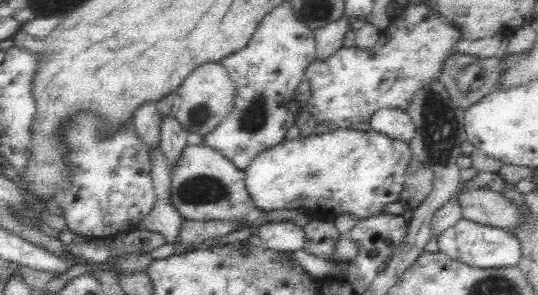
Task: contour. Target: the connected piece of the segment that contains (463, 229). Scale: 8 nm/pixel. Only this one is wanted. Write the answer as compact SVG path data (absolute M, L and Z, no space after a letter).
M463 217L453 227L445 229L436 240L439 252L474 268L513 267L521 259L521 244L517 236L507 230L481 225Z

